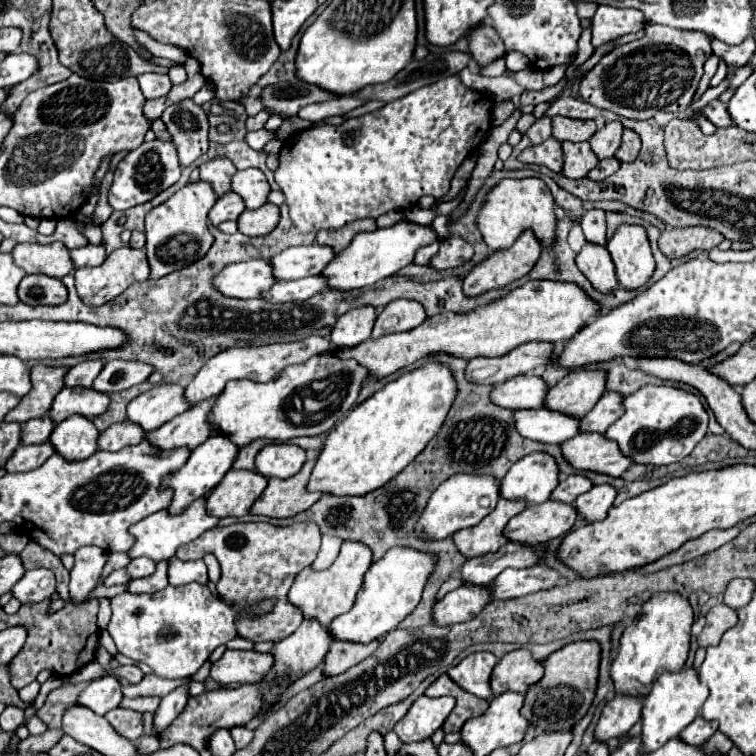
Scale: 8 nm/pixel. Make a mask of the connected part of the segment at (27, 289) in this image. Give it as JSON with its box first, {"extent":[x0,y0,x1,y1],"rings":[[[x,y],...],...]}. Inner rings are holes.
{"extent":[19,274,67,306],"rings":[[[33,274],[21,280],[19,300],[29,306],[63,304],[67,300],[67,288],[59,278],[51,278],[45,274]]]}

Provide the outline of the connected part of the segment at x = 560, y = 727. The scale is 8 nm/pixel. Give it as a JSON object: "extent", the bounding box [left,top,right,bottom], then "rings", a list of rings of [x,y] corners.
{"extent":[521,642,601,734],"rings":[[[571,642],[543,662],[545,676],[525,692],[525,704],[521,708],[525,720],[535,726],[539,734],[569,732],[587,714],[597,688],[599,654],[601,648],[597,642]]]}

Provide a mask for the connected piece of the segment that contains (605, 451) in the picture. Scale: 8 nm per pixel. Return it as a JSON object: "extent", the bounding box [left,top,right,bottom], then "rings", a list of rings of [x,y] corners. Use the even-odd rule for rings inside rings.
{"extent":[561,432,631,476],"rings":[[[587,432],[579,434],[573,440],[561,444],[563,456],[577,468],[577,470],[593,470],[601,474],[621,476],[629,466],[631,460],[619,452],[619,446],[613,440],[607,440],[605,434]]]}

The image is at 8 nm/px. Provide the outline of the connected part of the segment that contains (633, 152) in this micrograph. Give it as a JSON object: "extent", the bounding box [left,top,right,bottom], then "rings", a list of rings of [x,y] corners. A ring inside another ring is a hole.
{"extent":[615,128,641,162],"rings":[[[625,128],[625,130],[623,130],[621,146],[617,148],[615,158],[621,160],[621,162],[633,162],[633,160],[637,158],[639,150],[641,150],[641,140],[639,140],[639,136],[637,136],[631,128]]]}

